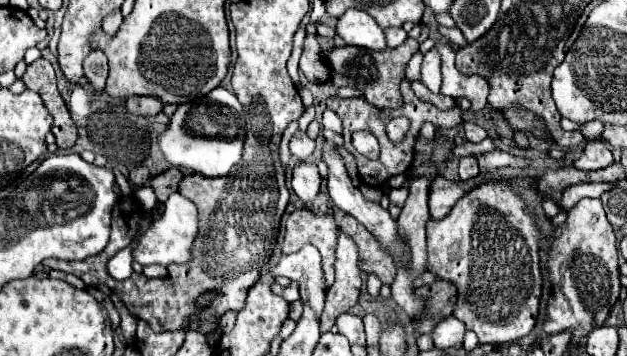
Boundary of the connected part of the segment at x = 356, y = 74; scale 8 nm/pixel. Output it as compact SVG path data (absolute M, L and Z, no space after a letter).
M406 39L402 45L390 49L382 49L382 51L372 51L372 49L362 49L362 47L336 47L332 49L332 53L328 55L330 61L330 69L332 69L332 77L330 81L336 87L356 87L364 91L364 97L380 107L380 109L396 109L402 107L402 93L400 93L400 81L404 79L404 69L406 63L410 61L410 57L418 51L418 41L416 39Z

